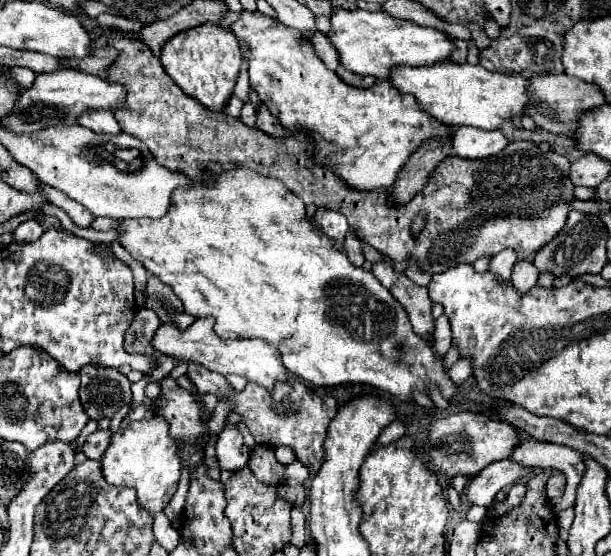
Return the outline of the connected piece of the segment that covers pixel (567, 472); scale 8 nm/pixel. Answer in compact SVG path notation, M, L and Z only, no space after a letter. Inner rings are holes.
M526 440L522 442L514 452L512 460L524 466L534 466L534 468L552 468L558 470L566 476L566 490L558 498L550 499L550 504L554 514L560 510L572 508L576 500L576 486L580 484L584 476L584 454L570 450L568 446L560 444L550 444L550 442L540 442L540 440Z

